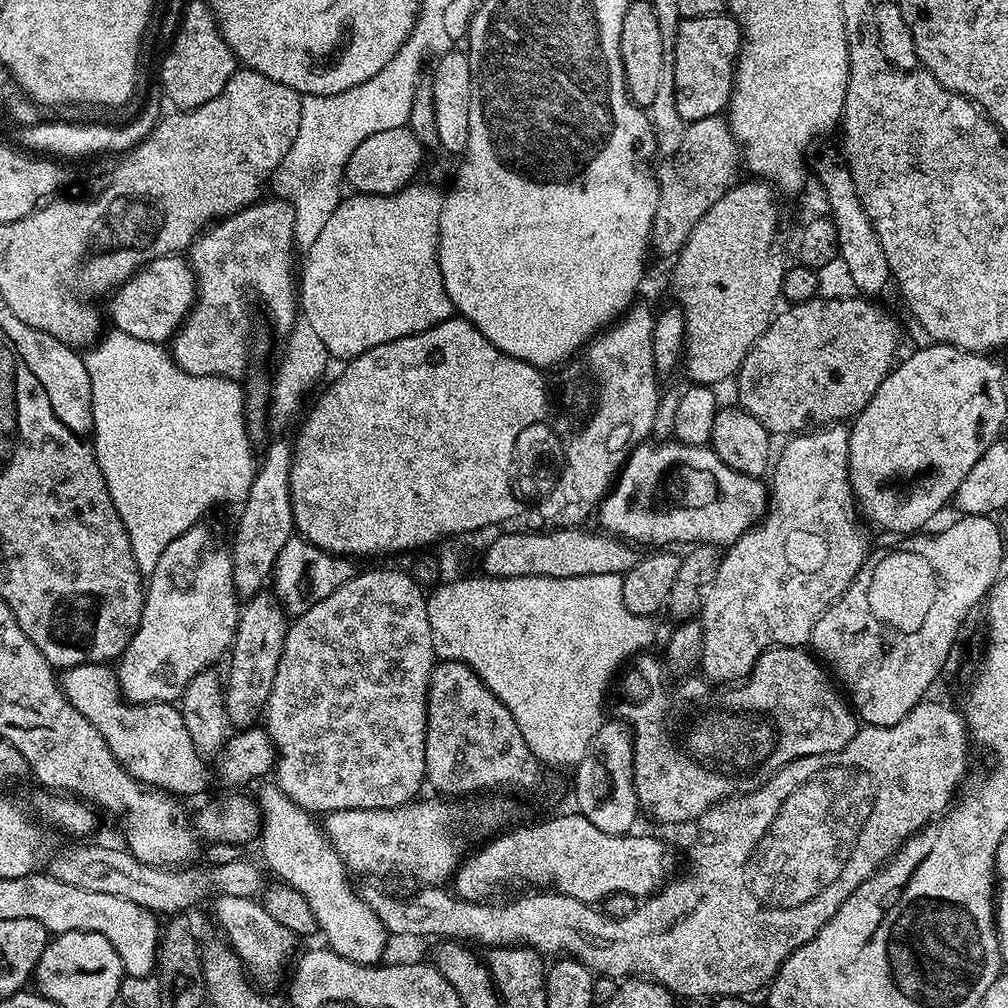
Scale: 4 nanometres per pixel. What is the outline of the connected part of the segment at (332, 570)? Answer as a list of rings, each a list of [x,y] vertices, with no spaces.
[[[293,534],[278,554],[278,562],[272,571],[271,591],[289,617],[303,614],[310,604],[330,598],[338,586],[346,586],[350,578],[358,575],[357,561],[351,556],[333,556],[331,552],[314,546],[299,534]]]

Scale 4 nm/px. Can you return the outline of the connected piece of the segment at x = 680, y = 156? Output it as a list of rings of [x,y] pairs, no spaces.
[[[723,115],[698,118],[685,127],[678,150],[663,163],[656,172],[658,206],[654,210],[650,248],[660,256],[675,258],[684,249],[698,218],[738,182],[736,171],[742,168],[742,149]]]

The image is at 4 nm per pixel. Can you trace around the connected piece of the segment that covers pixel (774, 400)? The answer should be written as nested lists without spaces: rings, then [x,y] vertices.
[[[851,295],[841,300],[817,298],[805,304],[785,307],[781,316],[780,313],[773,315],[768,329],[746,354],[740,371],[734,377],[736,392],[740,395],[738,404],[758,418],[764,428],[781,428],[787,434],[796,434],[812,415],[824,420],[820,422],[851,421],[867,406],[870,398],[874,398],[874,390],[882,386],[892,371],[897,359],[896,347],[900,344],[900,328],[895,318],[887,316],[871,299]]]

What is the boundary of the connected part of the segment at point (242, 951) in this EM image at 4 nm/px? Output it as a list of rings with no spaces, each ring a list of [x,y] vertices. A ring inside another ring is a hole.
[[[220,894],[211,901],[211,904],[212,912],[216,915],[221,930],[224,931],[223,939],[232,945],[236,955],[243,960],[245,969],[251,973],[252,971],[258,972],[264,976],[264,980],[268,984],[278,983],[284,967],[286,967],[286,972],[293,959],[292,947],[298,944],[298,937],[290,930],[286,930],[286,926],[282,926],[282,922],[270,918],[270,914],[266,914],[263,903],[259,899]]]

